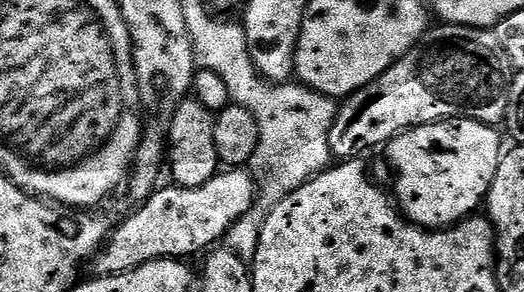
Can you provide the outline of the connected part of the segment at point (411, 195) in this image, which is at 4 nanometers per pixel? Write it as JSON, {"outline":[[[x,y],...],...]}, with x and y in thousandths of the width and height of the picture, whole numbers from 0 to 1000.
{"outline":[[[865,401],[859,414],[830,414],[826,428],[803,428],[752,469],[733,503],[733,524],[748,575],[760,589],[752,620],[750,671],[767,719],[769,743],[805,784],[855,784],[910,733],[927,685],[927,658],[939,640],[947,572],[958,551],[960,459],[939,428],[901,408]]]}

